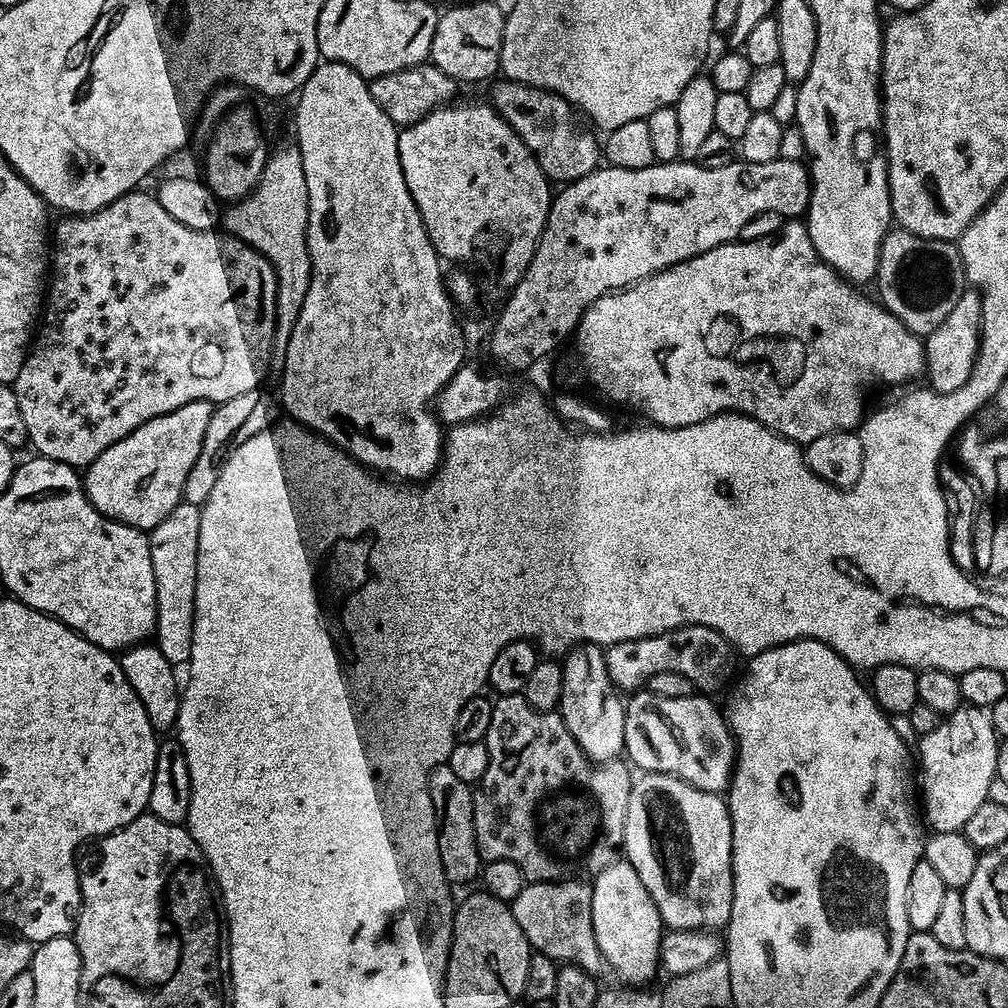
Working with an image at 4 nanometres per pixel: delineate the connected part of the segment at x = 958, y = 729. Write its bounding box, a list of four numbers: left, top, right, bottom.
[918,705,1000,832]

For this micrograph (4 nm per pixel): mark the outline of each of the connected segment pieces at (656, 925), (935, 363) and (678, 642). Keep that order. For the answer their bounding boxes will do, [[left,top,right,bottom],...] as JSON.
[[591,858,666,986],[924,290,981,394],[604,624,737,694]]

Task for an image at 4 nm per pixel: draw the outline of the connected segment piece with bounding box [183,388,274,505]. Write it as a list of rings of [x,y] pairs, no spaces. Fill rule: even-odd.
[[[260,388],[250,390],[246,394],[238,394],[238,398],[230,398],[224,404],[215,405],[210,424],[206,426],[206,436],[198,460],[194,462],[194,466],[190,466],[190,474],[186,474],[183,501],[197,505],[204,504],[210,490],[214,490],[216,475],[220,473],[220,467],[224,465],[229,454],[238,446],[242,446],[246,438],[254,438],[254,434],[269,428],[273,420],[272,400]]]

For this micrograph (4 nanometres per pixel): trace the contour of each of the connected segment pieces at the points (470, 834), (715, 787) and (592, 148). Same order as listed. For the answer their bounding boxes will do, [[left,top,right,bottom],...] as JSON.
[[428,762,482,885],[624,690,736,793],[492,78,602,182]]

